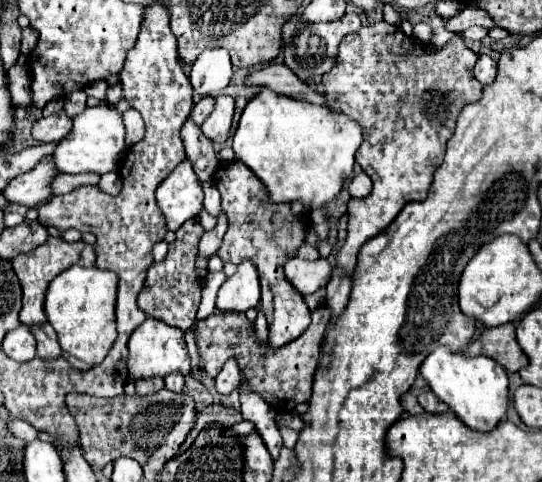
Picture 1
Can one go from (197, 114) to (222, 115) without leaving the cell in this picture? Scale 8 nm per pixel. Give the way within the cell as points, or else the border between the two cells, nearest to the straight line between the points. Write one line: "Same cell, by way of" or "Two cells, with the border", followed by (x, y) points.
Two cells, with the border (200, 126), (202, 126), (202, 123), (214, 110), (215, 98)

